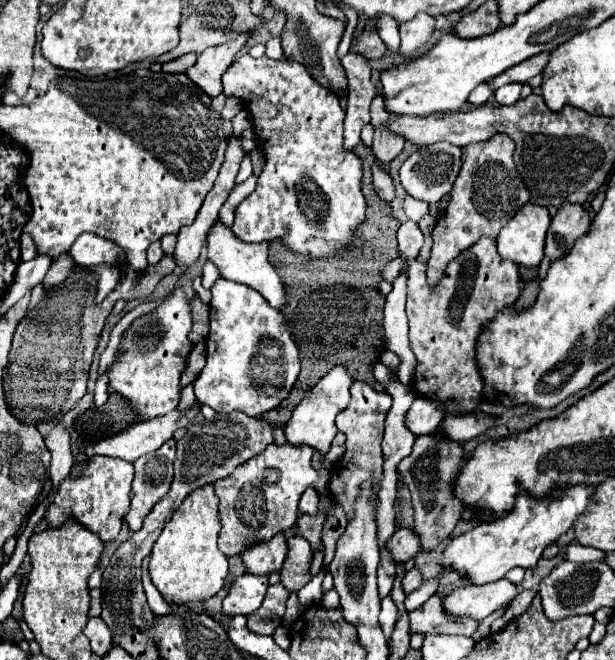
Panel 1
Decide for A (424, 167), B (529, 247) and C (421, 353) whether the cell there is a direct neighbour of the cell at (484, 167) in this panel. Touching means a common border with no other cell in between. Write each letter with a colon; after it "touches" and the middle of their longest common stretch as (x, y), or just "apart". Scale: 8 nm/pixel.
A: touches (459, 171)
B: touches (510, 218)
C: touches (451, 261)

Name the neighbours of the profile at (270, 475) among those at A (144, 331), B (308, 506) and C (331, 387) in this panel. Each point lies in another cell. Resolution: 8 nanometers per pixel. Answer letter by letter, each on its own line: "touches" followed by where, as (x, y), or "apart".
A: apart
B: touches (302, 494)
C: touches (301, 444)

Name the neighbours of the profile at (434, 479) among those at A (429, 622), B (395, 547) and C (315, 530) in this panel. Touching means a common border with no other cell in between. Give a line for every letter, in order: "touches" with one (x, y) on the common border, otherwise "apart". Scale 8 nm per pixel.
A: apart
B: touches (417, 538)
C: apart

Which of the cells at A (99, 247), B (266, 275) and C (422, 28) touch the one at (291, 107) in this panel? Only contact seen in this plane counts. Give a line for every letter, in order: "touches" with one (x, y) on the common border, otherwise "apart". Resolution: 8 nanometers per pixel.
A: apart
B: touches (245, 241)
C: apart

